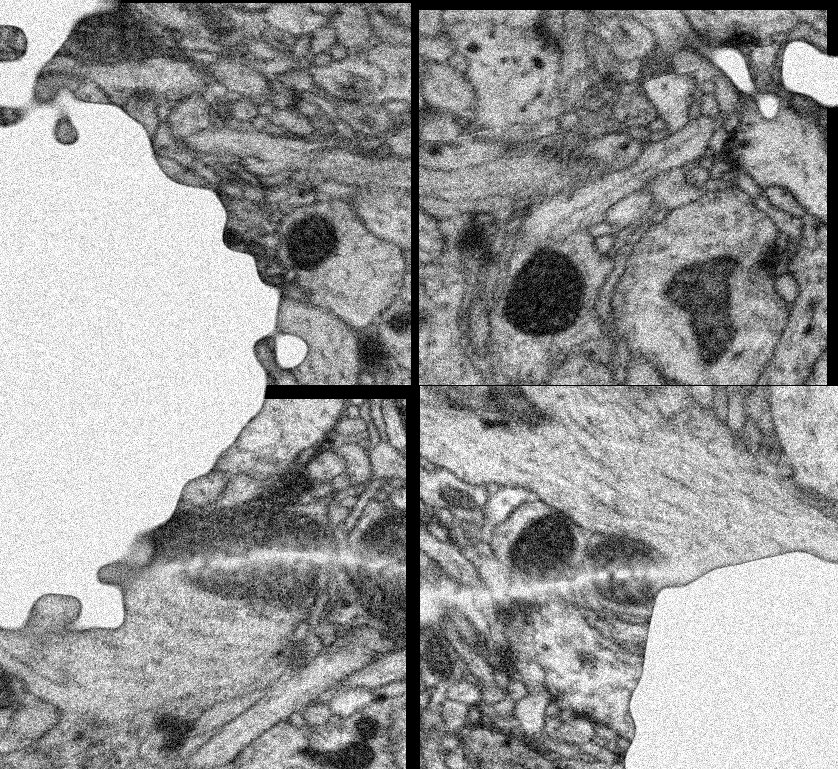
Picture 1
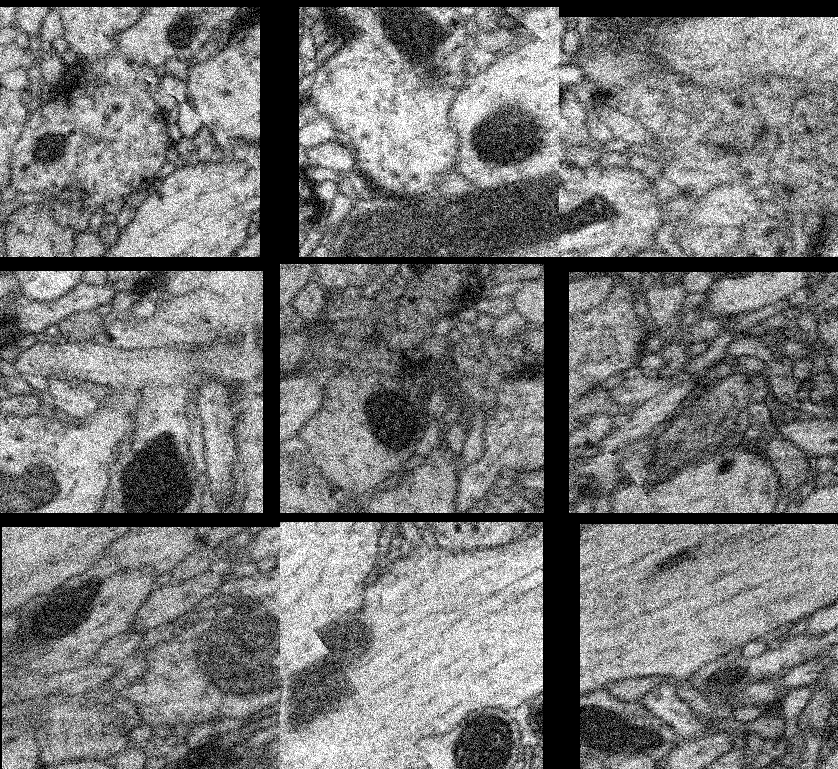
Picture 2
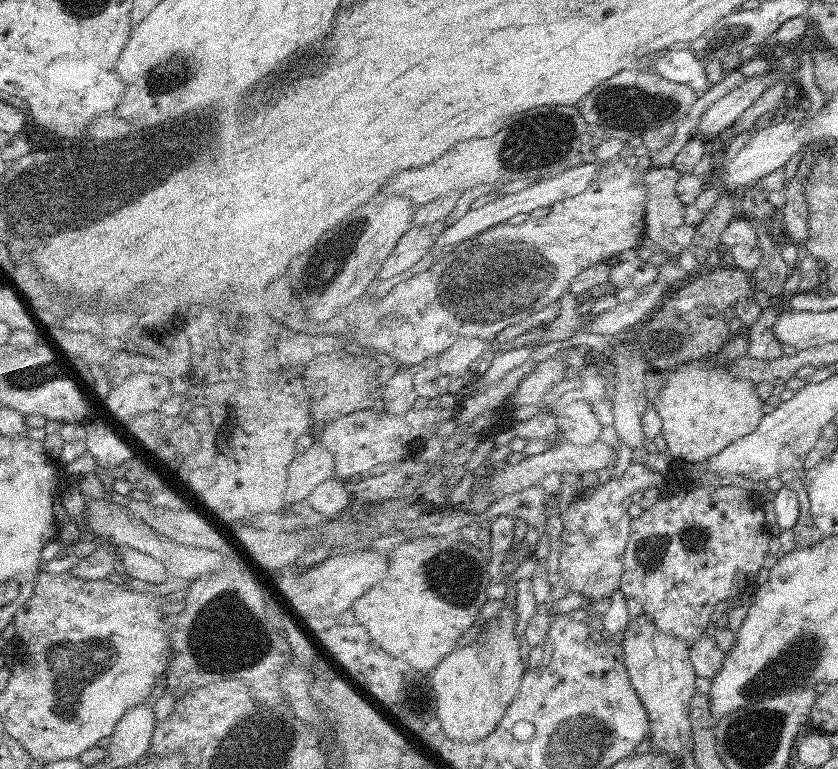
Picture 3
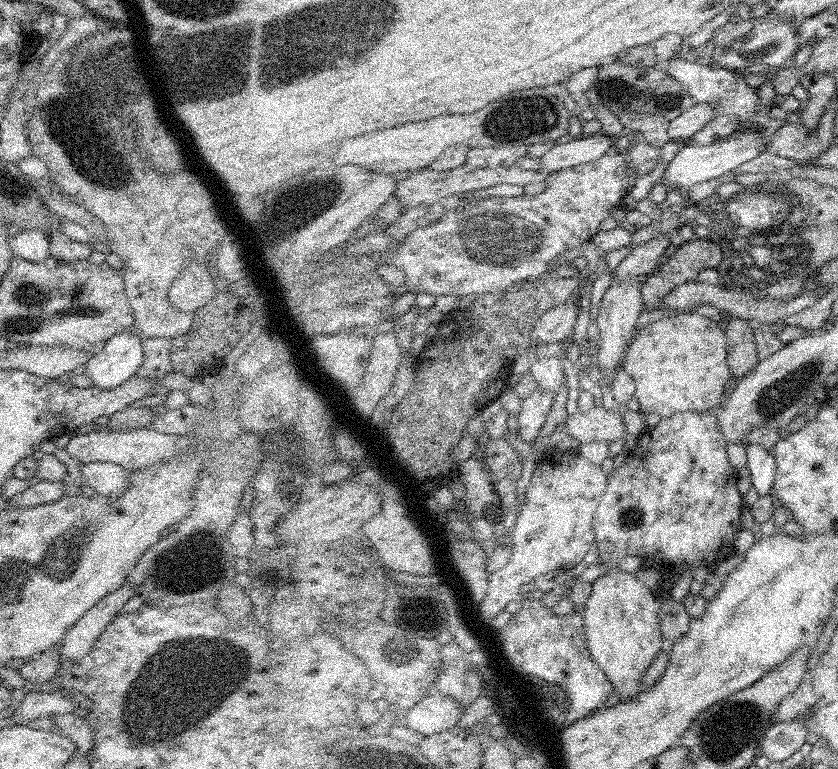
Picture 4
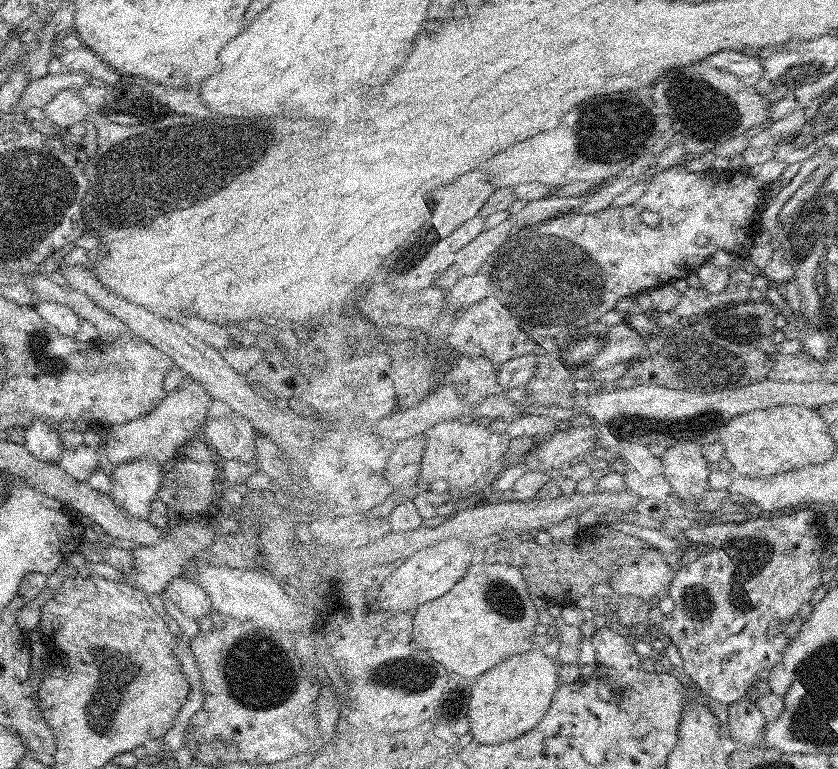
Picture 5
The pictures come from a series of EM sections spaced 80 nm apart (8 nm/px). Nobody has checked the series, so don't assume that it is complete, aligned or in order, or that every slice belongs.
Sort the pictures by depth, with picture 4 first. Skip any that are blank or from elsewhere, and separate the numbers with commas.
4, 2, 3, 1, 5

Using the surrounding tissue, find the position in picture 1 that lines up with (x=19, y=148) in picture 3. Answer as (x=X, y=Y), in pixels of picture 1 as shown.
(x=309, y=499)

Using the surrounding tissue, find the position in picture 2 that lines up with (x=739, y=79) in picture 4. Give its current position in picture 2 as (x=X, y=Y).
(x=729, y=722)

